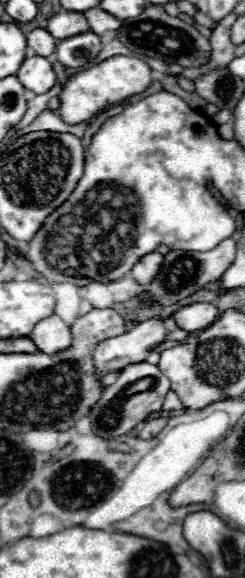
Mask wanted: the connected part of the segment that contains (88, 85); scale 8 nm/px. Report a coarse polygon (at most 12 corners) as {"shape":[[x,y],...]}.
{"shape":[[112,56],[70,76],[60,92],[66,124],[144,92],[143,59]]}

